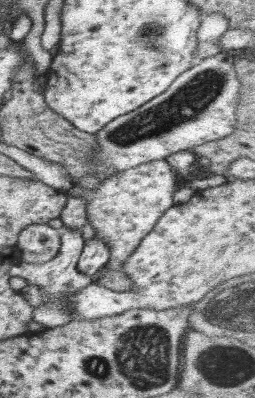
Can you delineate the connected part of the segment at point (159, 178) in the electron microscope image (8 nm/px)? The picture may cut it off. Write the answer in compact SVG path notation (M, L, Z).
M153 160L107 176L97 190L83 192L83 188L75 184L63 192L85 197L87 221L94 228L95 237L103 239L111 252L109 262L104 268L121 271L121 265L125 265L125 261L133 255L141 239L153 230L164 212L175 204L174 194L180 186L179 175L167 160Z

